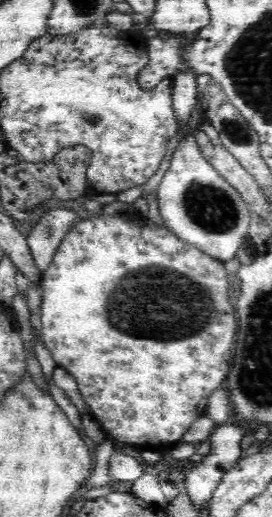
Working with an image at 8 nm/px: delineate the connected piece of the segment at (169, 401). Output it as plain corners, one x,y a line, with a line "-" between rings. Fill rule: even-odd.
132,210
130,213
92,216
77,221
62,238
51,266
46,268
40,278
40,285
43,292
40,305
41,338
56,364
74,376
80,394
91,410
90,415
103,432
116,441
138,446
140,451
150,448
161,450
179,442
192,423
205,412
208,398
224,383
226,372
230,372
230,356
233,355
238,319
228,295
228,271
224,268
224,262
207,256
201,248
188,244
166,227
160,227

